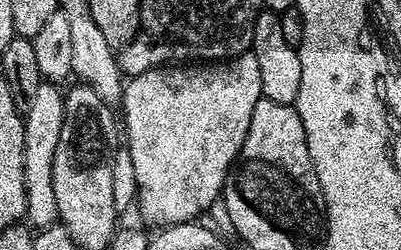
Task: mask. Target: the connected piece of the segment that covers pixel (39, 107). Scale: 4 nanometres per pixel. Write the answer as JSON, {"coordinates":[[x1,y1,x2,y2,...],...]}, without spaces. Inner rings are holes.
{"coordinates":[[42,83,24,110,23,120,23,183,27,203,25,217,34,230,50,229,59,221,59,203,55,203,55,147,59,147,59,131,63,131,63,103,65,94,56,84],[58,89,58,90,57,90]]}

